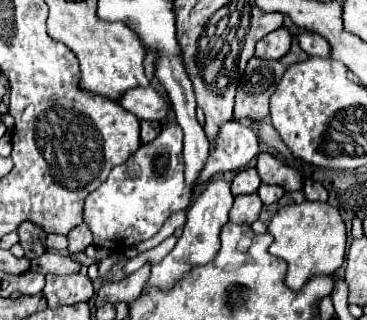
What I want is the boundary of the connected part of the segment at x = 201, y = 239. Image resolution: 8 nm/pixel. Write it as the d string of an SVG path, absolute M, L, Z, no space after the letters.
M222 177L212 179L206 189L196 197L196 201L188 209L188 219L184 225L184 233L178 239L176 247L164 257L162 263L152 267L152 275L148 281L148 287L160 287L160 289L170 289L184 273L188 273L194 265L204 265L214 259L214 255L220 249L220 229L224 223L228 223L228 211L232 209L232 193L230 193L230 183L224 181Z

